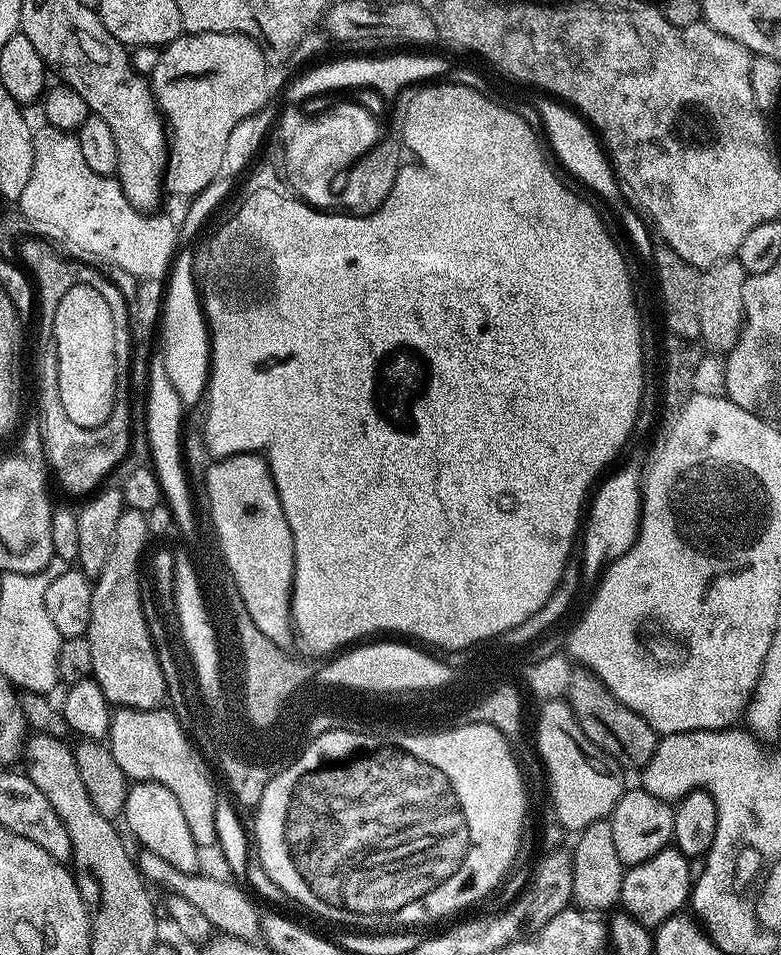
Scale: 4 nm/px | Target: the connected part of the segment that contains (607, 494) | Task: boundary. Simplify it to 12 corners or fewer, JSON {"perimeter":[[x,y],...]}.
{"perimeter":[[626,465],[597,487],[580,558],[595,581],[639,532],[642,486]]}

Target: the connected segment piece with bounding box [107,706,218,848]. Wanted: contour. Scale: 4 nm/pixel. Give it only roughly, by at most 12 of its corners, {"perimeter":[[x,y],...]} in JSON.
{"perimeter":[[167,707],[120,708],[107,743],[129,781],[178,798],[217,844],[210,764]]}

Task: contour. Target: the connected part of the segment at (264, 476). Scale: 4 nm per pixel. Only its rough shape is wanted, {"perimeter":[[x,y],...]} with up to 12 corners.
{"perimeter":[[268,461],[209,463],[216,524],[245,610],[294,640],[296,551]]}

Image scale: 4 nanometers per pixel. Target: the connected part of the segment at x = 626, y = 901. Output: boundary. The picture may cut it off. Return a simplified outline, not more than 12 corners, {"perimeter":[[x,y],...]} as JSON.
{"perimeter":[[674,846],[631,865],[620,904],[655,930],[689,903],[690,860]]}

